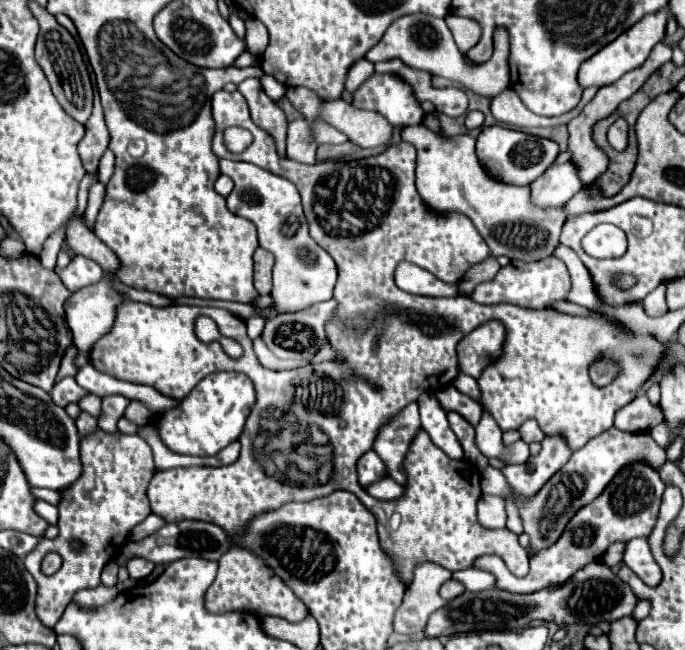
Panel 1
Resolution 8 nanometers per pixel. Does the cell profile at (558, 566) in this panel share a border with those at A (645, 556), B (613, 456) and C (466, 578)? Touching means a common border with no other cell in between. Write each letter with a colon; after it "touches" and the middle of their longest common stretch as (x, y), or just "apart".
A: touches (636, 537)
B: touches (592, 501)
C: touches (487, 571)

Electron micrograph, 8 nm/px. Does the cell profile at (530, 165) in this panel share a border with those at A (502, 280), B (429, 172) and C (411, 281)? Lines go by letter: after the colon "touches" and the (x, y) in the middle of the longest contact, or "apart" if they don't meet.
A: apart
B: touches (491, 174)
C: apart

